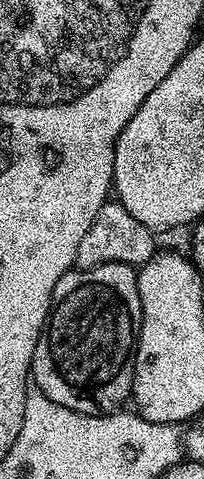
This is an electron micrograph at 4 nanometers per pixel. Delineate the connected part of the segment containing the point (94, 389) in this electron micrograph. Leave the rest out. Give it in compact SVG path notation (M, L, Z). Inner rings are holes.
M106 264L105 266L97 266L96 268L69 271L57 282L57 286L51 295L51 311L47 317L47 323L43 325L43 333L39 336L37 346L33 350L30 374L34 387L39 388L53 402L57 402L57 406L65 406L69 410L80 412L86 416L109 416L113 412L120 411L126 405L123 404L126 400L128 403L135 382L135 361L133 357L135 355L137 333L141 326L141 318L143 317L141 314L141 296L137 290L138 281L139 277L132 265Z

